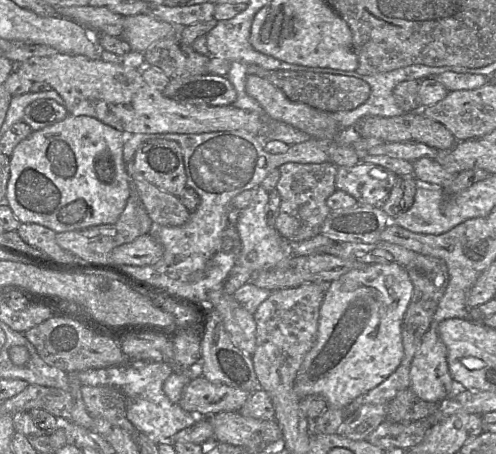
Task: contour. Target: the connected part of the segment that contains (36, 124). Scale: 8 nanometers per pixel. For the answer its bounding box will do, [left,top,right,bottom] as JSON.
[23,99,68,131]

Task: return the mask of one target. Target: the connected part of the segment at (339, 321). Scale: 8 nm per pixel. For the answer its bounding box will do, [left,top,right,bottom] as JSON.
[294,263,413,409]

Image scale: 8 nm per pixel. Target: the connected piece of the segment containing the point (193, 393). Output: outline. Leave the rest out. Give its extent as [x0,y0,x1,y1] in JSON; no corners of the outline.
[178,376,250,417]

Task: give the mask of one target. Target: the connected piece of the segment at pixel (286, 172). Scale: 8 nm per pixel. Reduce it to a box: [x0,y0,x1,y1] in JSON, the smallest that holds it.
[274,161,337,242]

